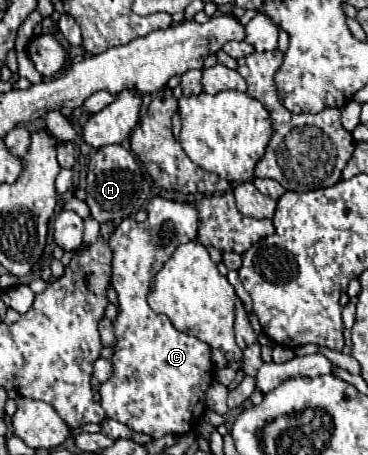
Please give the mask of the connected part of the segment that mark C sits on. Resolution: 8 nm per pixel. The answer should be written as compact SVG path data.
M152 198L146 206L148 218L134 222L124 218L112 238L112 280L118 294L118 316L114 324L116 344L112 346L112 378L100 384L100 404L106 416L126 424L130 430L150 438L164 434L182 436L192 432L206 412L206 390L212 384L210 346L194 336L178 332L172 322L162 322L146 298L152 278L160 272L174 250L196 238L198 212L192 204L178 204L166 198Z

